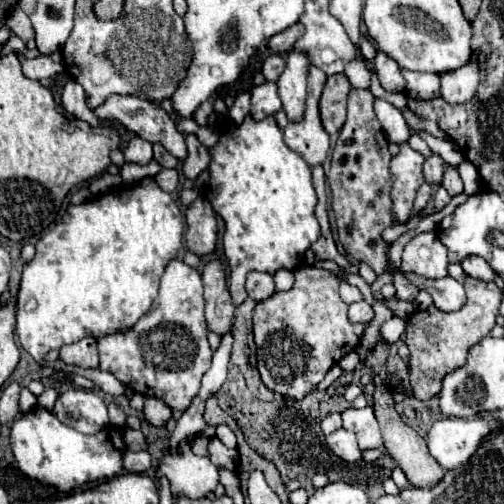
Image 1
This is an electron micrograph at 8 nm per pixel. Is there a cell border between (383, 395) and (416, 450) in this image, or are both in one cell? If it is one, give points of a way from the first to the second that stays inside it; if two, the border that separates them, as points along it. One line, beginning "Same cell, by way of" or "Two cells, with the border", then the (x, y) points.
Same cell, by way of (408, 436)

